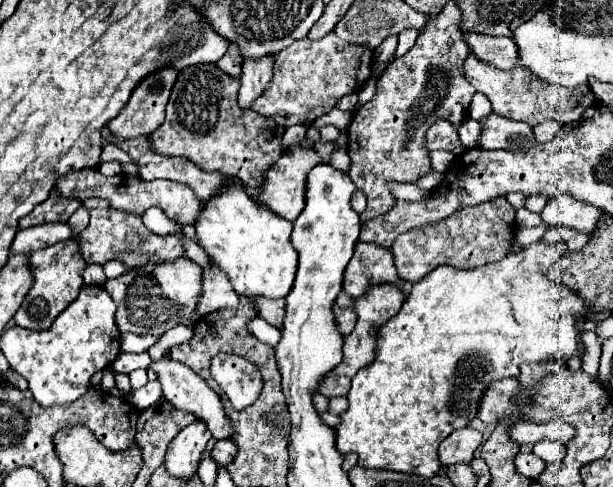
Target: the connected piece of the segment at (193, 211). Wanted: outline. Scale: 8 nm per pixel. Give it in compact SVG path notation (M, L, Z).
M82 169L76 173L62 175L56 181L56 187L60 189L64 197L76 197L78 201L84 201L88 197L100 197L110 201L114 209L120 209L126 213L142 215L148 207L160 207L170 219L178 223L188 223L188 225L196 225L200 211L204 209L204 201L198 199L188 185L178 185L174 181L144 181L144 179L132 179L128 175L102 177L98 169Z

